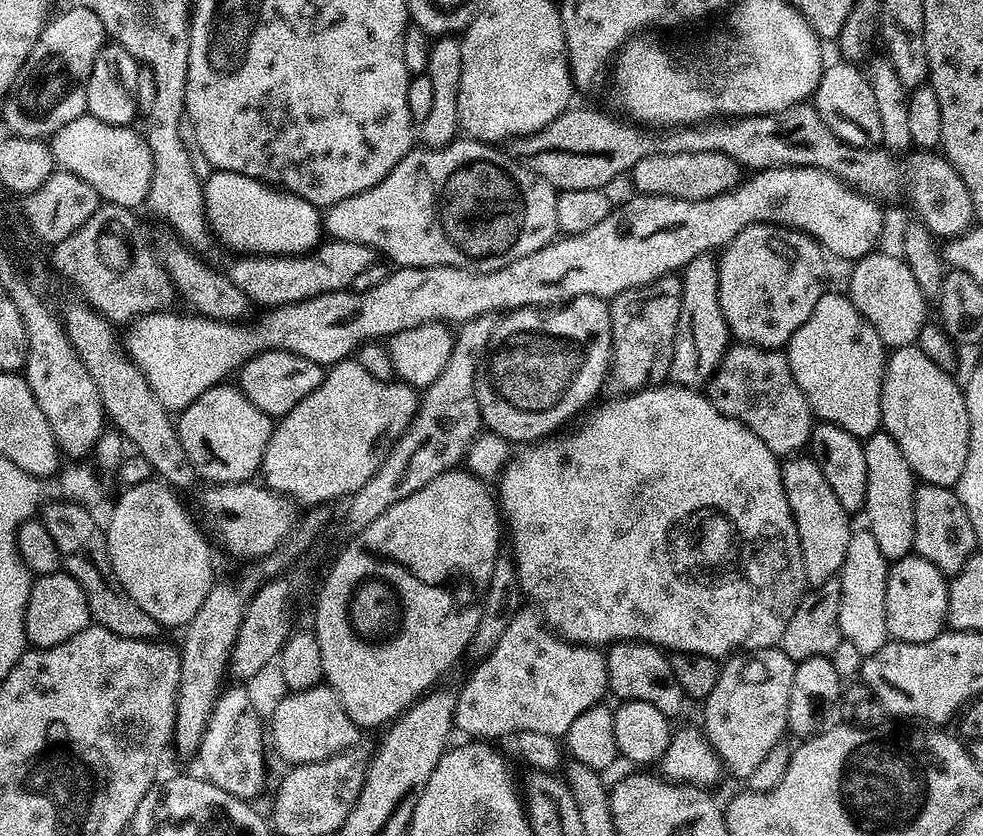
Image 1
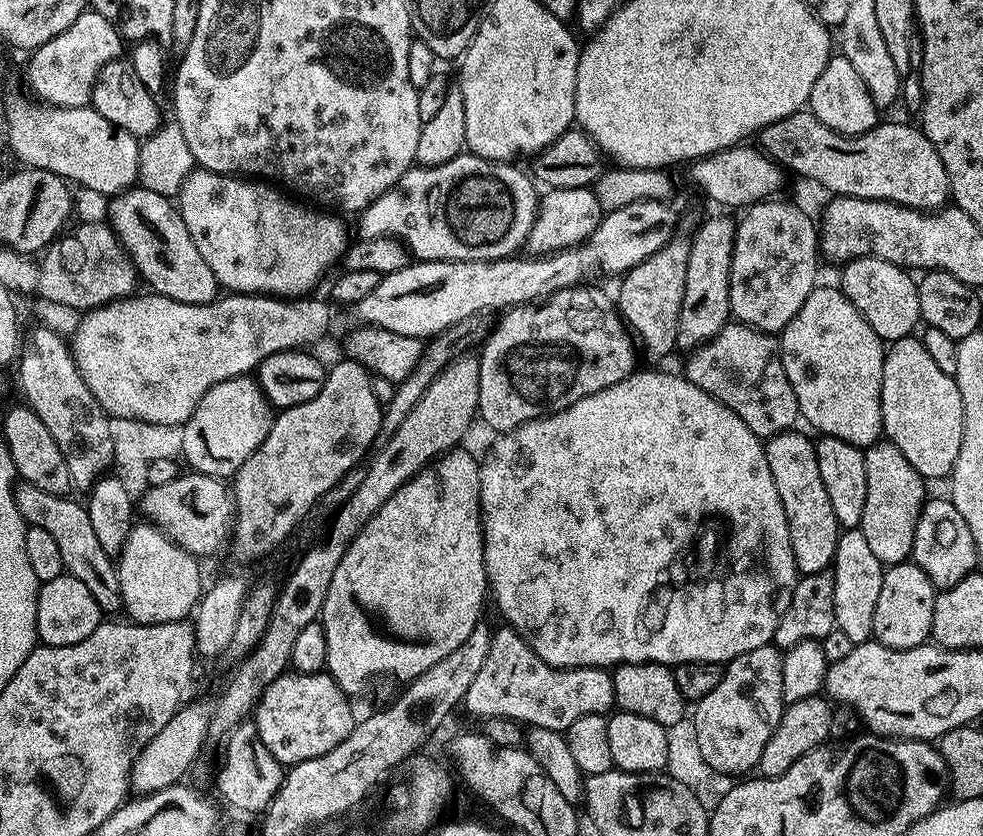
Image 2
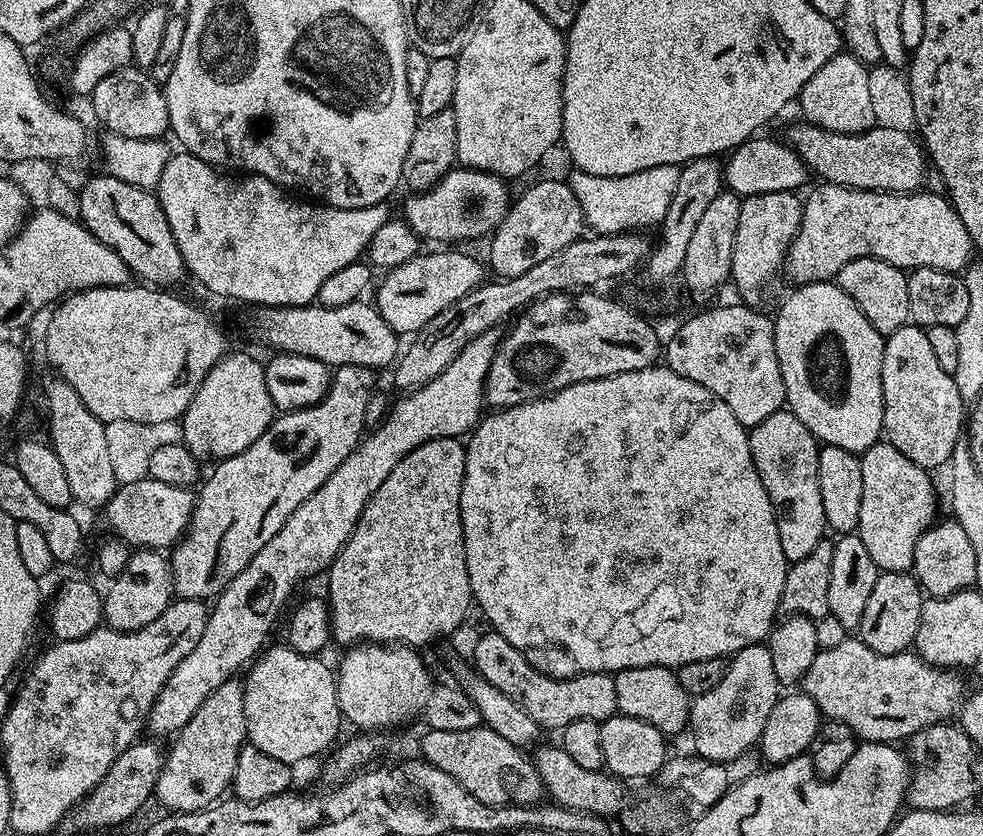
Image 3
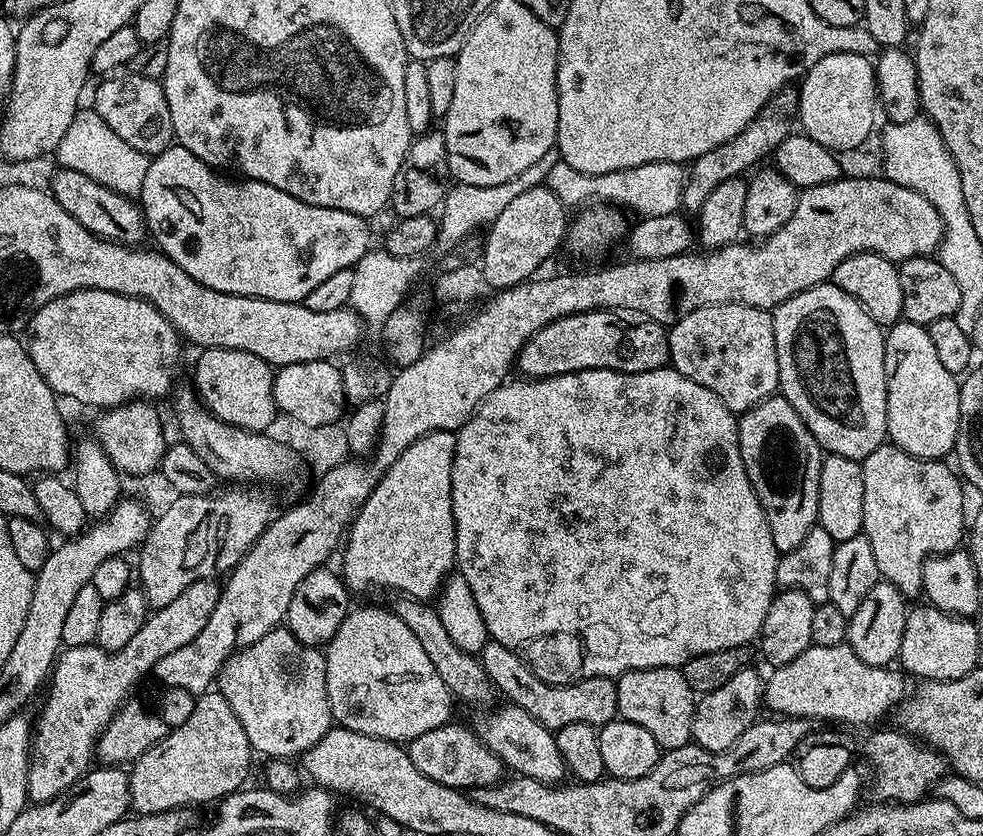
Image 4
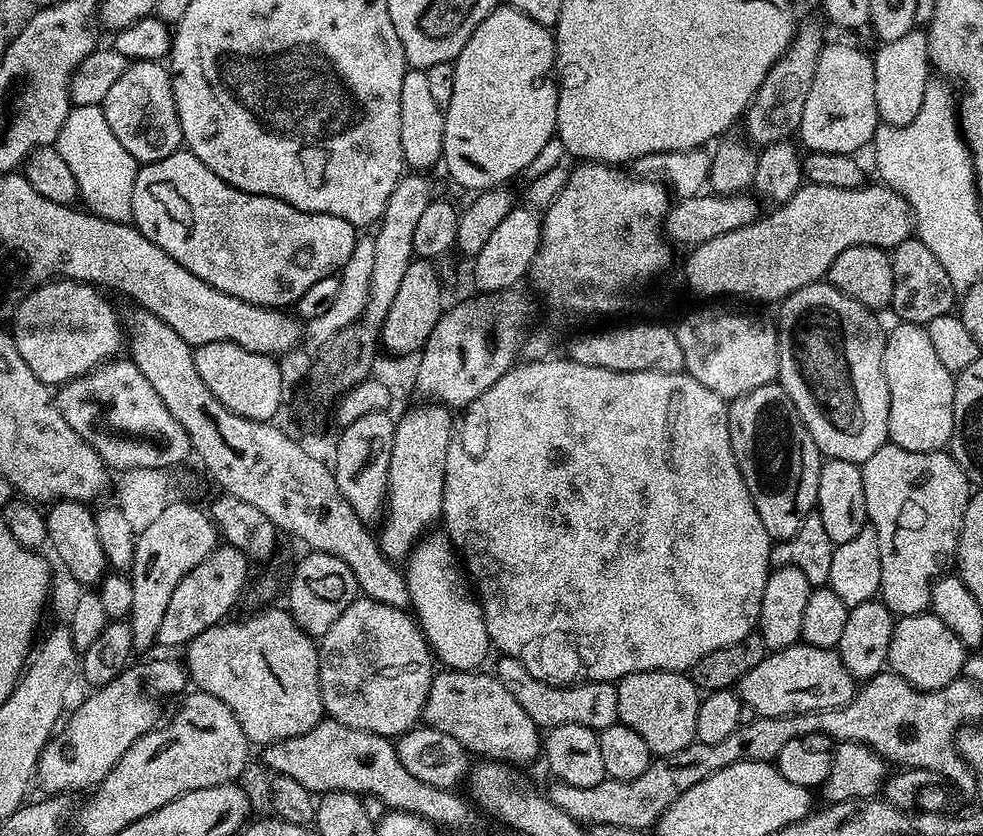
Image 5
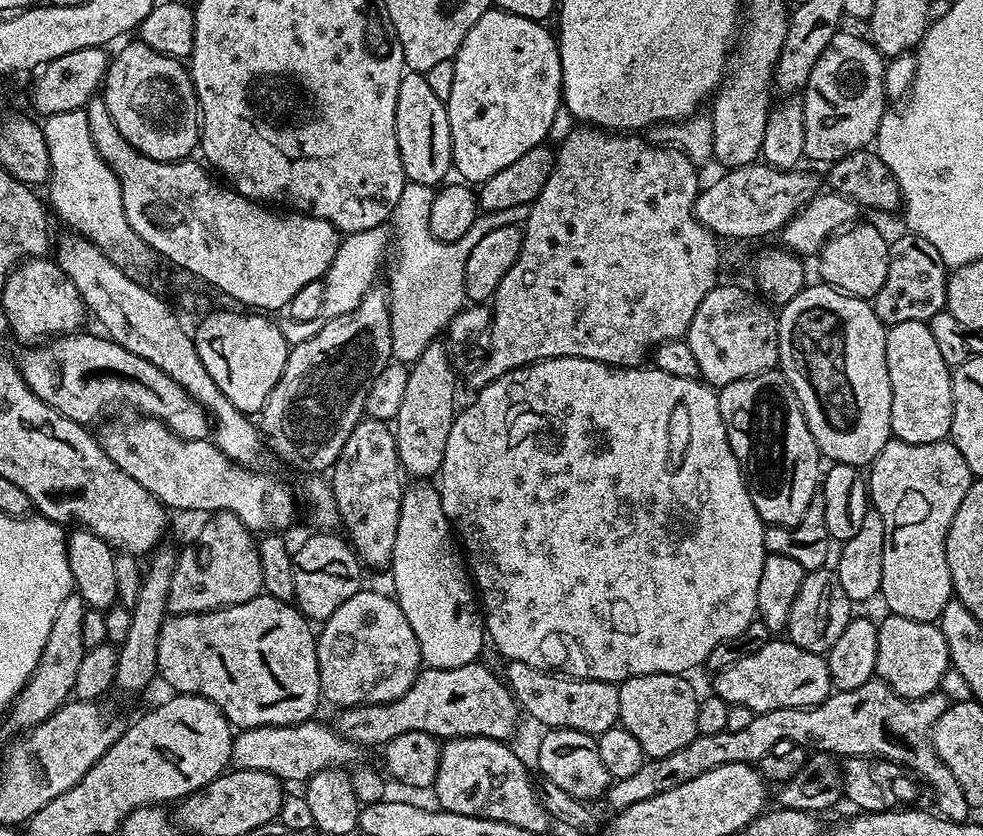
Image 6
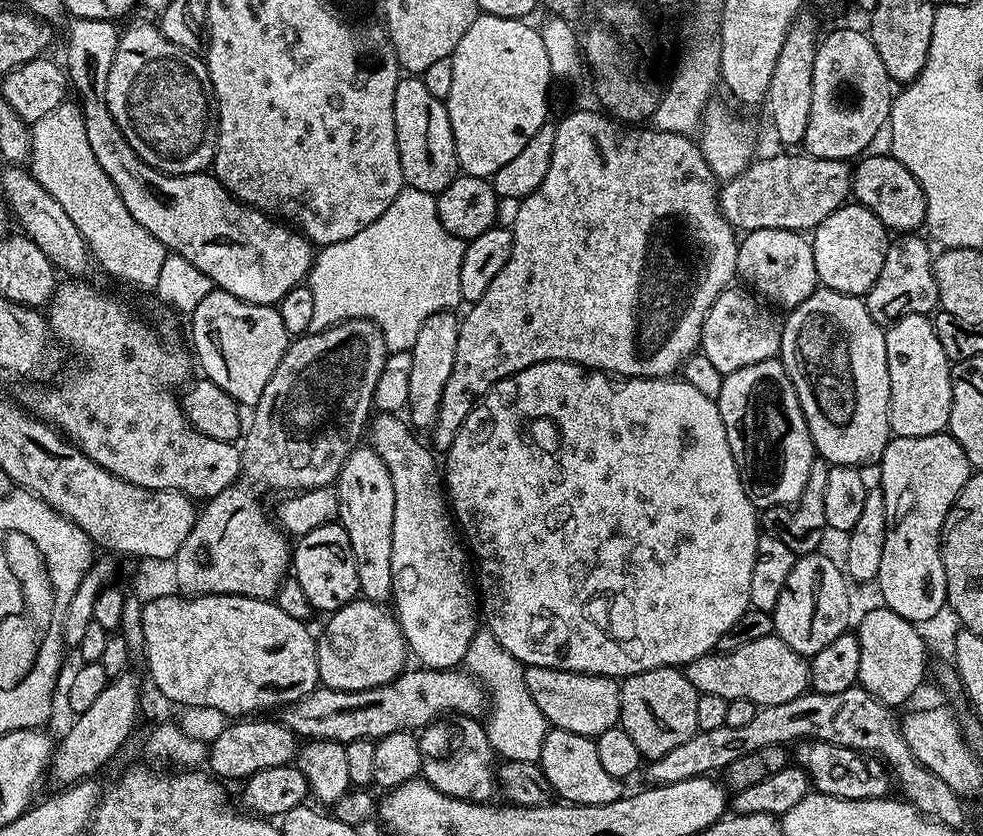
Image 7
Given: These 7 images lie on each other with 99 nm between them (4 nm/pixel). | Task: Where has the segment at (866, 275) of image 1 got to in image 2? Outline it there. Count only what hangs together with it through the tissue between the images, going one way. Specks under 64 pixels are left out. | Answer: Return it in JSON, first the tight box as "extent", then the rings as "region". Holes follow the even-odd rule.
{"extent":[838,256,921,340],"region":[[[859,256],[847,261],[841,268],[844,269],[841,270],[838,281],[840,291],[846,298],[850,298],[858,314],[870,322],[870,330],[874,330],[880,340],[901,340],[917,331],[916,324],[921,323],[917,281],[909,269],[899,268],[894,262],[873,256]]]}

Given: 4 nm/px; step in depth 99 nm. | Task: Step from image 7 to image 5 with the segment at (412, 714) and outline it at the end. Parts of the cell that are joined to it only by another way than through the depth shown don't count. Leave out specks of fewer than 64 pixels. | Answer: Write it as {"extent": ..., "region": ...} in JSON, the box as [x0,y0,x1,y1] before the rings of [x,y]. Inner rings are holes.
{"extent":[423,670,542,766],"region":[[[440,670],[435,673],[430,686],[428,701],[424,706],[423,723],[434,730],[442,730],[442,734],[450,734],[450,738],[458,738],[462,746],[473,757],[484,760],[499,760],[513,766],[528,764],[532,759],[539,757],[542,752],[542,732],[536,723],[518,706],[518,701],[510,695],[510,690],[502,686],[495,675],[484,673],[484,670],[474,672],[453,672]]]}

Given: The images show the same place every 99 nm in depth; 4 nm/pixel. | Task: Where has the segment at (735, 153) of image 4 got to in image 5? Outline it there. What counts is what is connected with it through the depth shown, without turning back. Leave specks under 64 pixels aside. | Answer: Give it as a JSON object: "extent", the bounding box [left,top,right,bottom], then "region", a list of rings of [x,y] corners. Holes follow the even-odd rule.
{"extent":[742,19,826,145],"region":[[[801,19],[797,23],[792,44],[782,54],[782,58],[778,58],[778,62],[770,66],[770,74],[766,74],[762,86],[758,86],[756,96],[742,117],[742,125],[748,131],[747,139],[753,145],[773,144],[799,133],[802,110],[806,110],[806,98],[810,95],[810,85],[814,82],[814,70],[818,70],[820,51],[826,43],[825,25],[821,24],[816,20]]]}

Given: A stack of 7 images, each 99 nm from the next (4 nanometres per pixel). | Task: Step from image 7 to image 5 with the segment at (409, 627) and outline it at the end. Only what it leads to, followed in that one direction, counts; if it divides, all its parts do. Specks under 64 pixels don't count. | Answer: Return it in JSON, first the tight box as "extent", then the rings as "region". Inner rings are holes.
{"extent":[404,531,490,672],"region":[[[436,531],[417,540],[415,548],[406,557],[408,568],[406,567],[404,577],[410,590],[411,607],[416,608],[416,612],[414,611],[415,621],[423,632],[433,657],[439,663],[441,660],[444,663],[441,665],[453,672],[474,672],[483,665],[480,663],[487,658],[488,652],[490,653],[490,641],[486,630],[486,622],[484,621],[484,612],[480,608],[480,601],[473,585],[458,559],[458,553],[452,547],[452,541],[448,539],[443,531]]]}

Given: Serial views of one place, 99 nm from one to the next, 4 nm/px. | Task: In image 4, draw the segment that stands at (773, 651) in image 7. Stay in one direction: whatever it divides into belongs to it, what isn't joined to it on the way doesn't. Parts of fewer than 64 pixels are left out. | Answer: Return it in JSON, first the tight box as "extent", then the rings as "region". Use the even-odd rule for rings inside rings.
{"extent":[764,643,906,724],"region":[[[848,643],[838,646],[818,646],[802,650],[794,662],[773,667],[764,685],[764,704],[769,713],[784,718],[807,720],[837,720],[840,724],[876,724],[891,713],[904,699],[906,676],[889,666],[868,666],[854,654]]]}

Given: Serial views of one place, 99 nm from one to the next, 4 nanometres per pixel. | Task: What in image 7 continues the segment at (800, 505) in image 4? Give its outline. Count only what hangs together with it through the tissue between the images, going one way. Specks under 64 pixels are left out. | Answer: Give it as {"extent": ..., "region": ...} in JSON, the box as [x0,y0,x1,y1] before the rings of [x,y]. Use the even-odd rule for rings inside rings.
{"extent":[716,358,818,510],"region":[[[779,358],[754,362],[754,366],[742,366],[742,370],[727,373],[716,405],[722,414],[722,426],[726,426],[730,454],[734,454],[734,462],[742,478],[742,490],[751,498],[753,506],[763,510],[796,504],[802,496],[802,490],[806,490],[806,478],[810,478],[810,466],[817,459],[818,453],[812,445],[808,423],[802,414],[798,394],[786,374],[784,363]]]}

